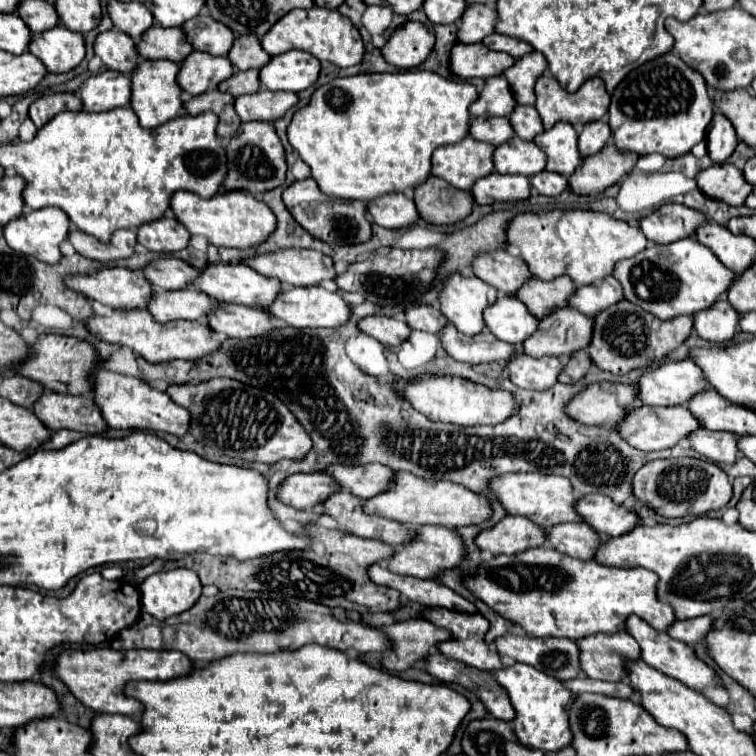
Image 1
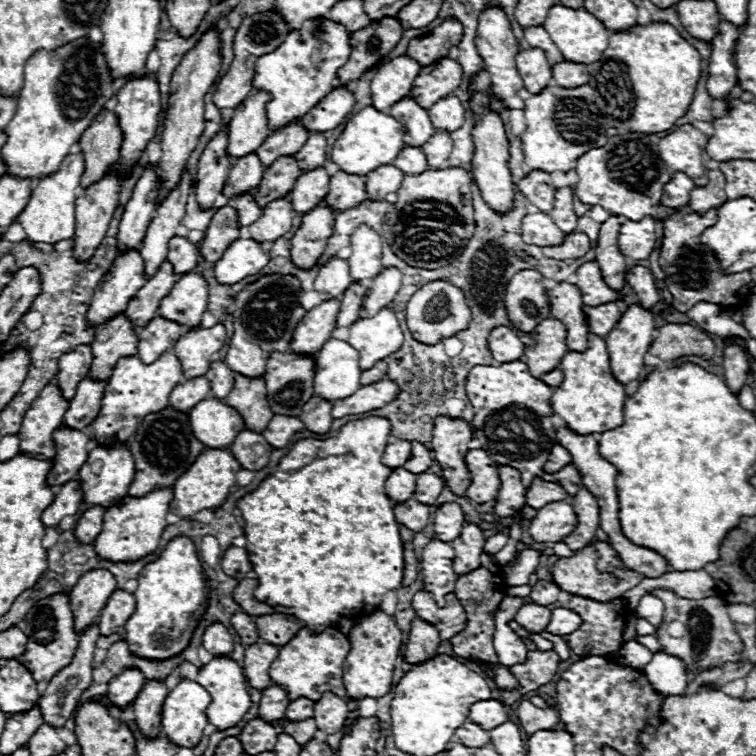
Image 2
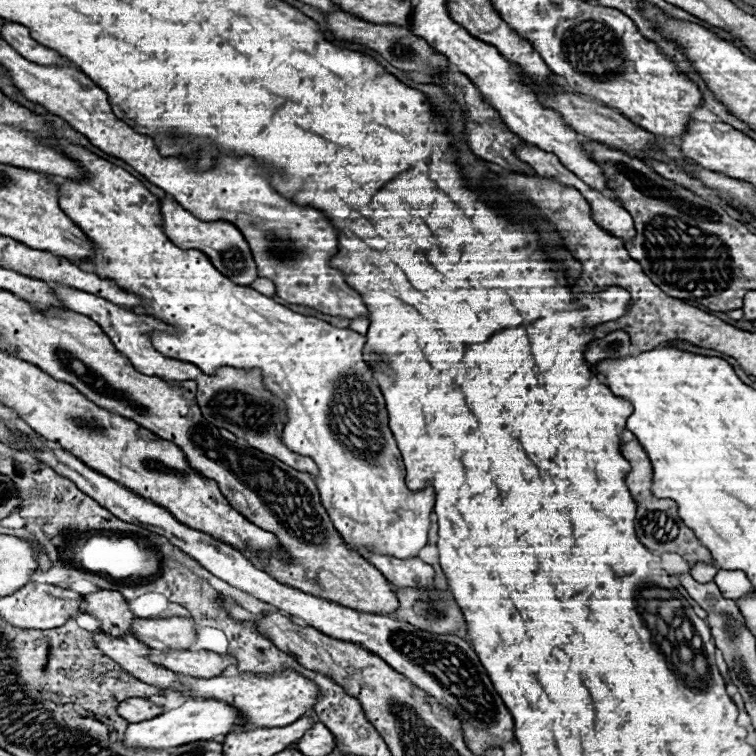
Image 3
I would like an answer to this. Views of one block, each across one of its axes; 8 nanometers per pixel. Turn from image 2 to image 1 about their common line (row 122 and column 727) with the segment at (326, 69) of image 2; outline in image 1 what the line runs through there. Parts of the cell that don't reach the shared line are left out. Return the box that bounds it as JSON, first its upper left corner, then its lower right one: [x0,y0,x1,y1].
[612,236,734,320]

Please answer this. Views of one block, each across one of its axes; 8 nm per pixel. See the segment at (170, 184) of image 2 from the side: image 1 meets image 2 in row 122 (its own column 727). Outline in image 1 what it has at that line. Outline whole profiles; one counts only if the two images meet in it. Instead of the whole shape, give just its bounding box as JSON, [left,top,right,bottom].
[696,164,752,206]

